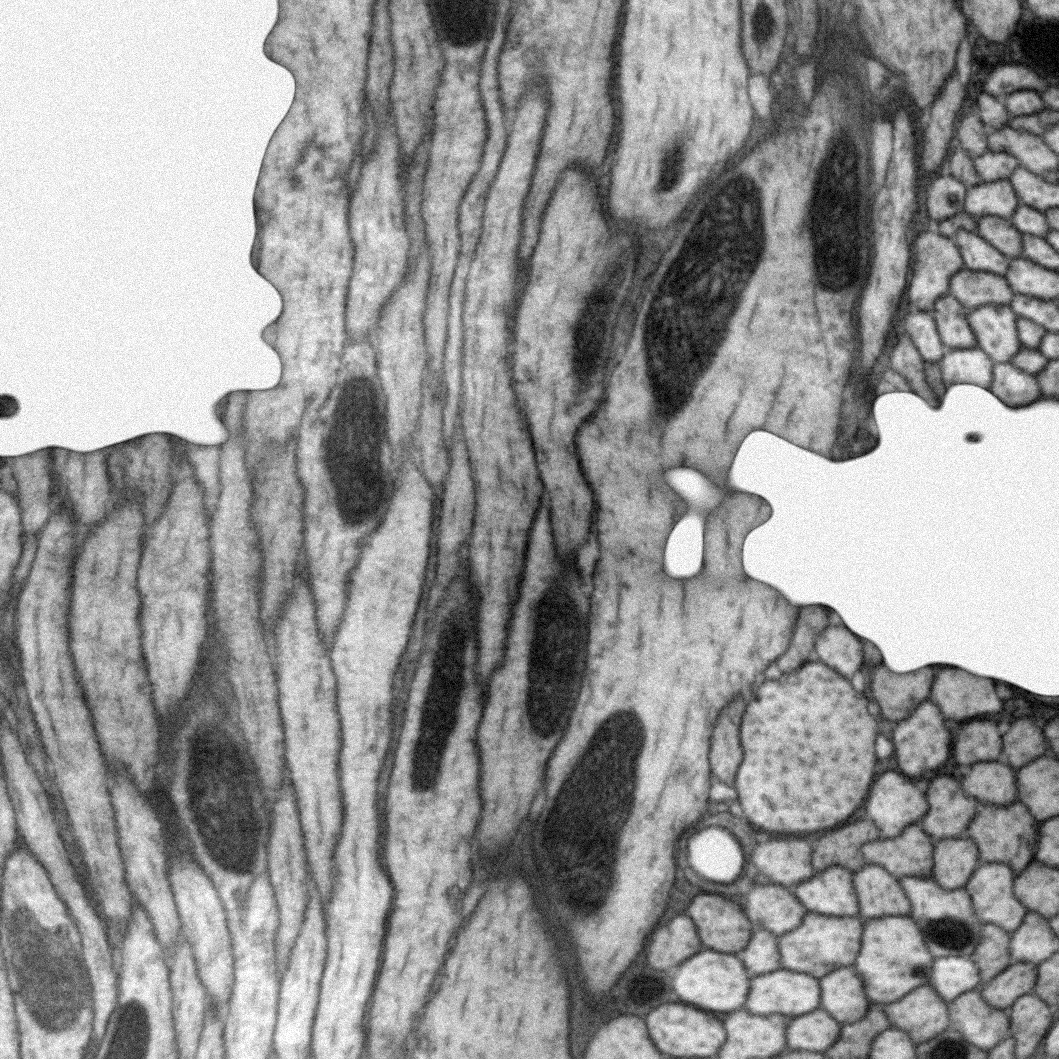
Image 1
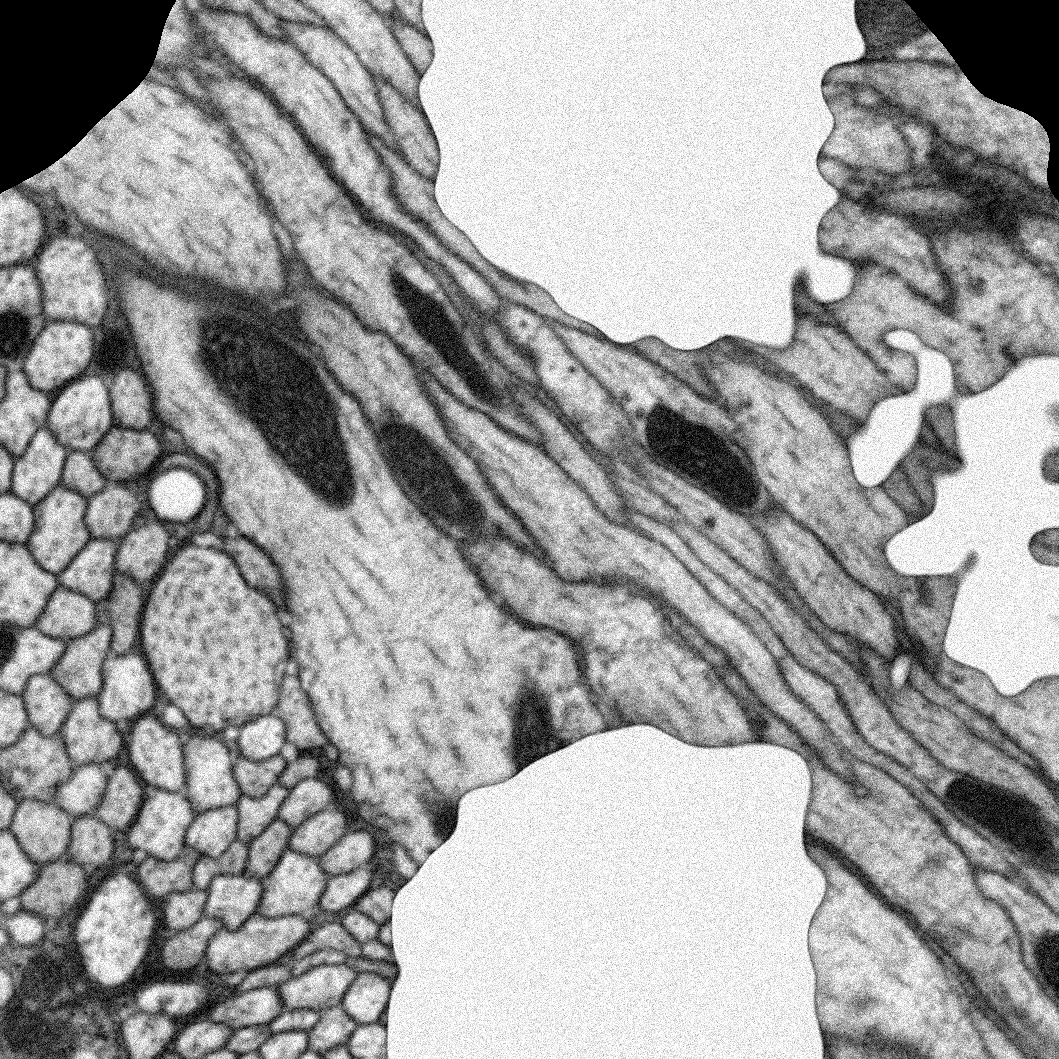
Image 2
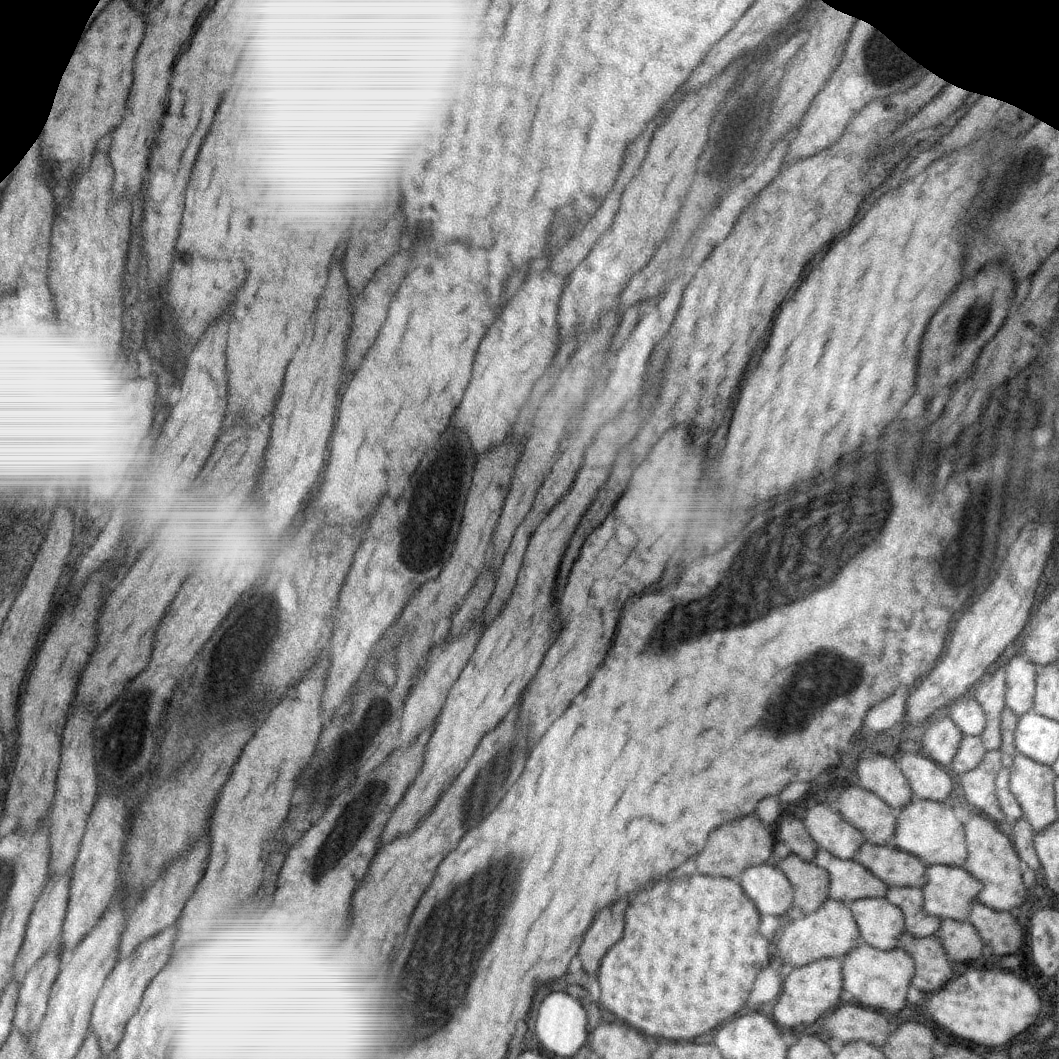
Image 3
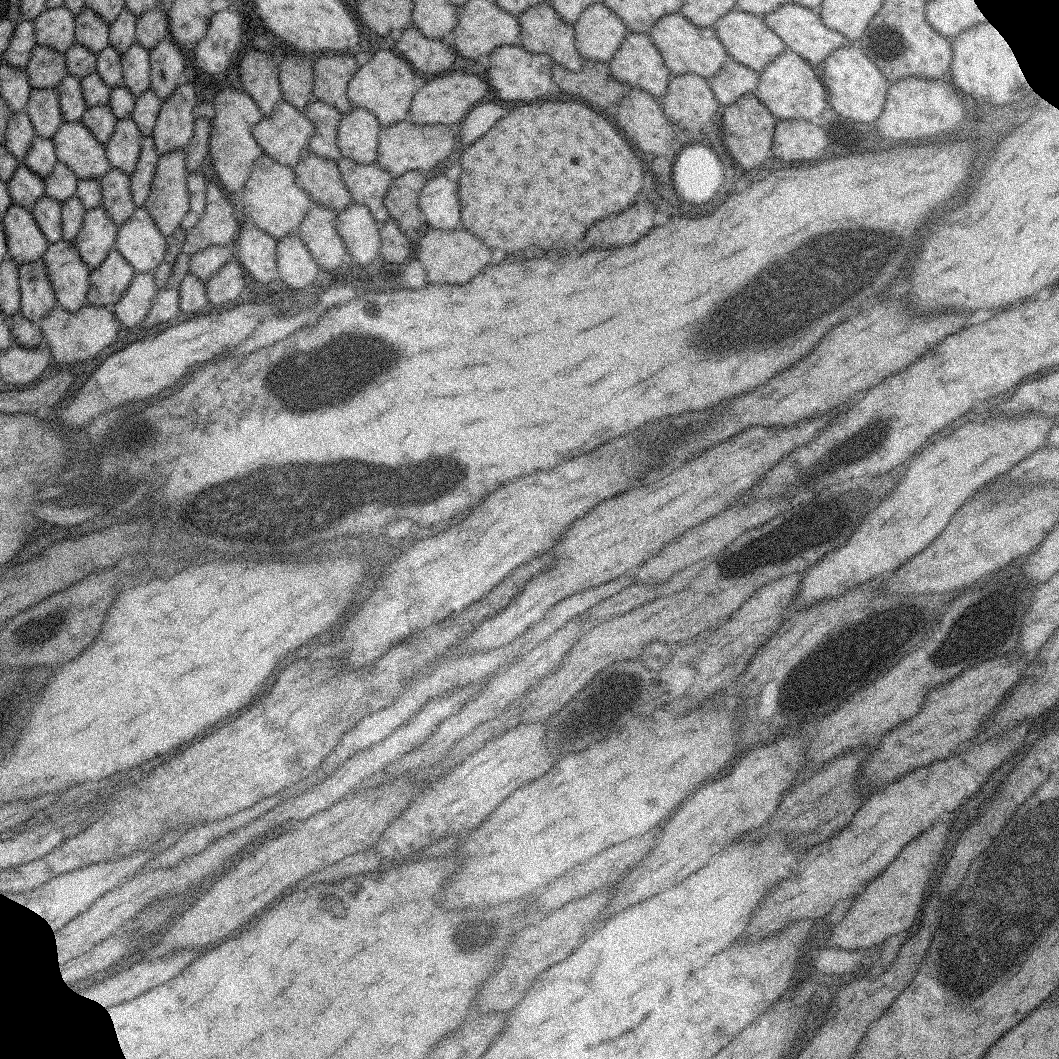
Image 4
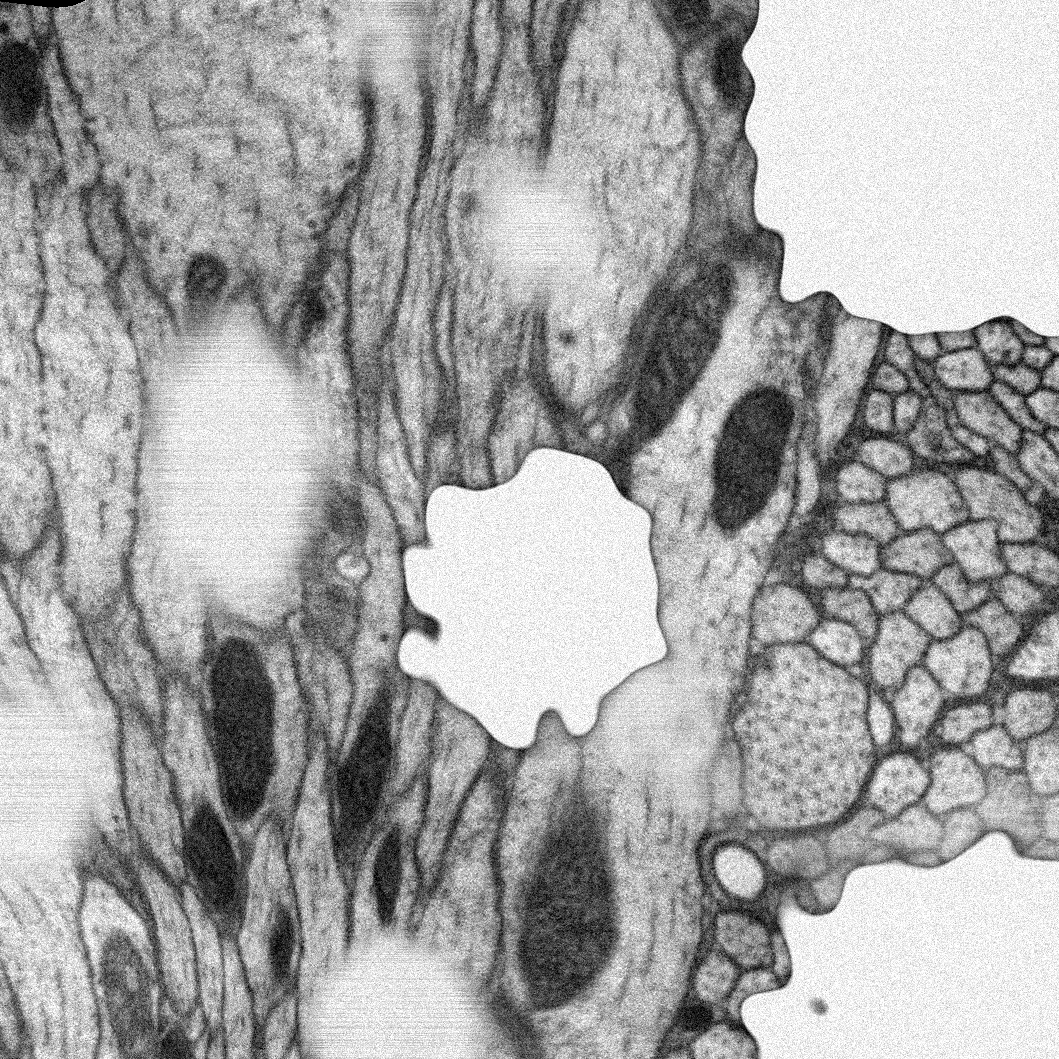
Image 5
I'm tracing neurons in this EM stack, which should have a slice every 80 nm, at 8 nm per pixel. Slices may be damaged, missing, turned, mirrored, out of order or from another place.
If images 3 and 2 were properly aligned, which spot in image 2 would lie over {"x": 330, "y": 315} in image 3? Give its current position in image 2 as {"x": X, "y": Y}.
{"x": 863, "y": 383}

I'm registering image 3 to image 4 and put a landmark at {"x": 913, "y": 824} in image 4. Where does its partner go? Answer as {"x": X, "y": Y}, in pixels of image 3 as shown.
{"x": 113, "y": 528}

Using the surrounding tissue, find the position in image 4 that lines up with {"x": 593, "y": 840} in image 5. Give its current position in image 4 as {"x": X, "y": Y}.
{"x": 753, "y": 299}

